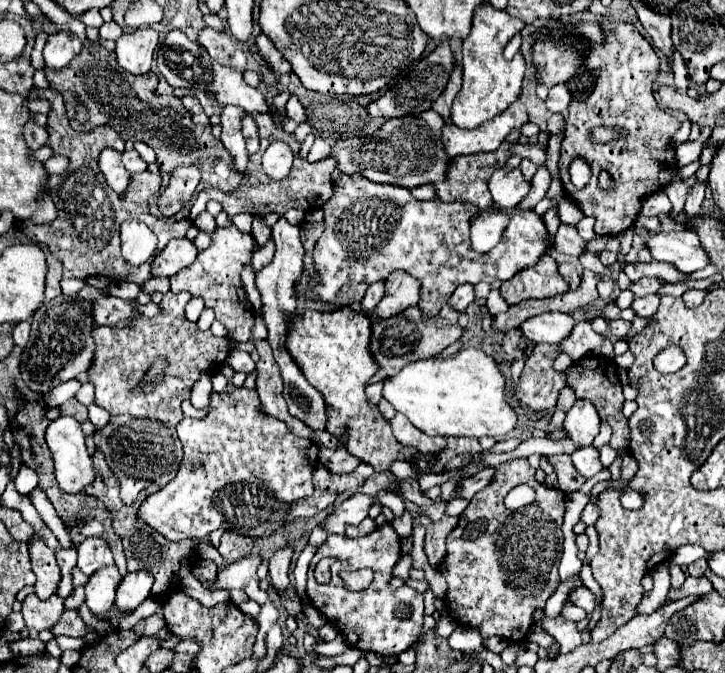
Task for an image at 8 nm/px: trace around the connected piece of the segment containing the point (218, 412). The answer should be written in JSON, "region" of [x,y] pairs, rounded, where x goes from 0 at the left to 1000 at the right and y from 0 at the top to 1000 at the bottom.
{"region":[[[326,575],[320,587],[290,584],[284,623],[254,623],[246,634],[254,661],[254,682],[243,709],[221,730],[204,736],[190,753],[190,771],[226,795],[232,804],[276,801],[298,786],[323,789],[342,798],[370,798],[389,783],[392,765],[411,741],[428,738],[430,700],[439,685],[439,664],[428,652],[408,649],[392,626],[359,614],[359,593],[350,578]]]}

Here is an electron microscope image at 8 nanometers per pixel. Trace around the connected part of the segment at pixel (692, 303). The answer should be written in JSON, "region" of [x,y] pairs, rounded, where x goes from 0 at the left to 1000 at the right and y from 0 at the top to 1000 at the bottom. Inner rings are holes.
{"region":[[[952,429],[941,438],[946,456],[963,456],[971,447],[971,441],[974,441],[974,432],[963,432],[963,429]]]}

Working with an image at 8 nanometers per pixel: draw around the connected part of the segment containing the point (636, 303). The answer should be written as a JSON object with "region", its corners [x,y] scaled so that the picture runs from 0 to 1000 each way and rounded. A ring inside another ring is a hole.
{"region":[[[891,438],[891,441],[880,441],[872,447],[869,459],[880,468],[880,471],[899,471],[908,459],[910,441],[908,438]]]}

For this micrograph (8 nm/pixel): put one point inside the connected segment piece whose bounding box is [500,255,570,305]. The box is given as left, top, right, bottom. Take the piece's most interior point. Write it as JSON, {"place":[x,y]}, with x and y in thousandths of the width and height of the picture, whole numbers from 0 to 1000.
{"place":[749,416]}

